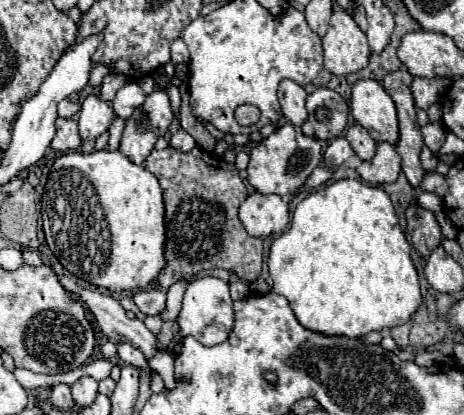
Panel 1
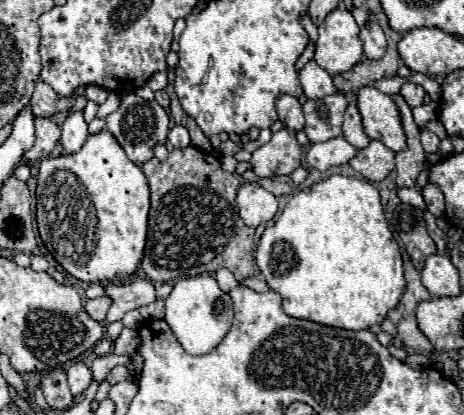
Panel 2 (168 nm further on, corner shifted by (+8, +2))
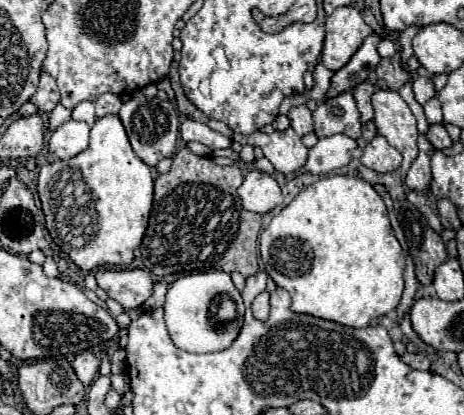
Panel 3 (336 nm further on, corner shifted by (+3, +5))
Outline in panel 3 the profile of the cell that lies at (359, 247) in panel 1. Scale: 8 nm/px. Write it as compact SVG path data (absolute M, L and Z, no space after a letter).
M331 175L303 189L261 233L259 251L265 271L277 287L283 287L291 295L291 311L295 313L307 313L347 327L367 327L399 305L405 255L393 235L383 199L359 177Z

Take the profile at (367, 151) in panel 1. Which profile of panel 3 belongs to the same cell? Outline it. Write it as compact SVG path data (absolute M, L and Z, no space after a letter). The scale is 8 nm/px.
M365 81L359 87L353 89L353 97L357 101L357 109L361 115L361 123L369 123L373 121L373 107L371 107L371 95L375 93L375 85Z

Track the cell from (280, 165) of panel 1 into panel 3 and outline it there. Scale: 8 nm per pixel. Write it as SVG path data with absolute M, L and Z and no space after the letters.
M291 127L285 131L273 131L271 135L265 135L261 131L247 136L233 134L232 140L241 145L259 145L263 149L263 155L279 173L295 173L307 161L307 147Z

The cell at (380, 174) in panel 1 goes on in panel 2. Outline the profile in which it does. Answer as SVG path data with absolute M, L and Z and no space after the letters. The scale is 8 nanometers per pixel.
M370 140L370 144L358 150L358 154L348 164L366 180L382 182L394 170L394 152L380 140Z

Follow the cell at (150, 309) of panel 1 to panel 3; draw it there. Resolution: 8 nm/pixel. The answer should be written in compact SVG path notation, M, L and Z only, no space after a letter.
M99 269L95 279L111 299L123 305L125 311L141 307L153 293L153 279L143 269L131 271L105 271Z

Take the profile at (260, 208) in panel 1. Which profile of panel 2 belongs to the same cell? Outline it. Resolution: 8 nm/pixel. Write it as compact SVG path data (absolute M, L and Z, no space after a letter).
M244 182L240 186L238 196L236 196L236 204L238 204L238 212L240 212L242 220L254 228L262 222L272 220L278 210L276 196L254 182Z

